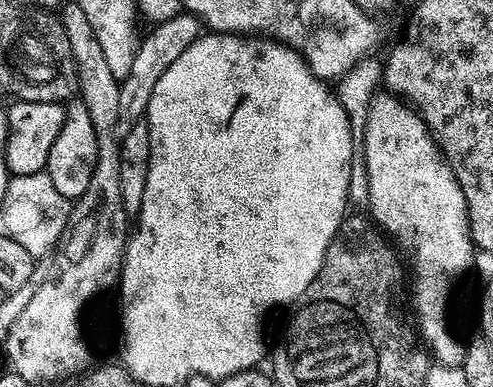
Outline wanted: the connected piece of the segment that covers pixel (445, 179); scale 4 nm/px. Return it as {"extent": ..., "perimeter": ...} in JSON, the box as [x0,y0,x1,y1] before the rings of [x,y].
{"extent":[363,91,475,367],"perimeter":[[[388,91],[374,93],[367,113],[363,140],[365,140],[363,160],[367,171],[367,191],[369,192],[368,212],[373,212],[372,220],[402,250],[405,248],[413,256],[411,307],[413,305],[417,315],[415,323],[419,335],[440,364],[460,367],[465,358],[466,342],[461,341],[453,331],[451,301],[461,276],[465,273],[465,268],[469,269],[474,264],[475,254],[475,246],[469,235],[469,216],[465,211],[465,196],[453,172],[445,164],[436,141],[429,134],[429,128],[425,126],[424,119],[402,98]]]}

